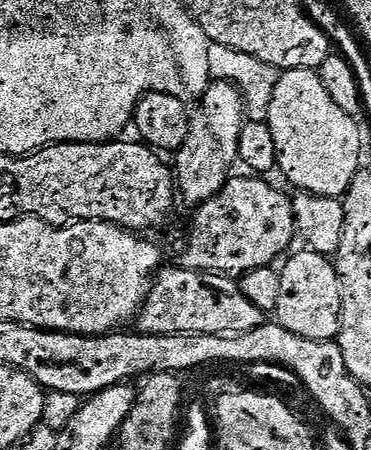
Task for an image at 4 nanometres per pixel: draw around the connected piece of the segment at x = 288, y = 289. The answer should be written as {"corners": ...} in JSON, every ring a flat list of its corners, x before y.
{"corners":[[301,250,286,265,278,277,276,322,284,330,309,340,334,340,342,328,342,291,338,269,333,259,319,252]]}

